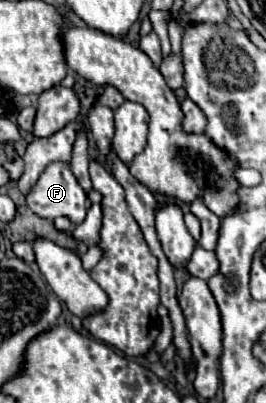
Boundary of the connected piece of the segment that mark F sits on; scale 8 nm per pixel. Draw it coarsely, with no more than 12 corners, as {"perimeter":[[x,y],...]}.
{"perimeter":[[51,162],[27,194],[43,218],[85,218],[87,194],[67,162]]}

